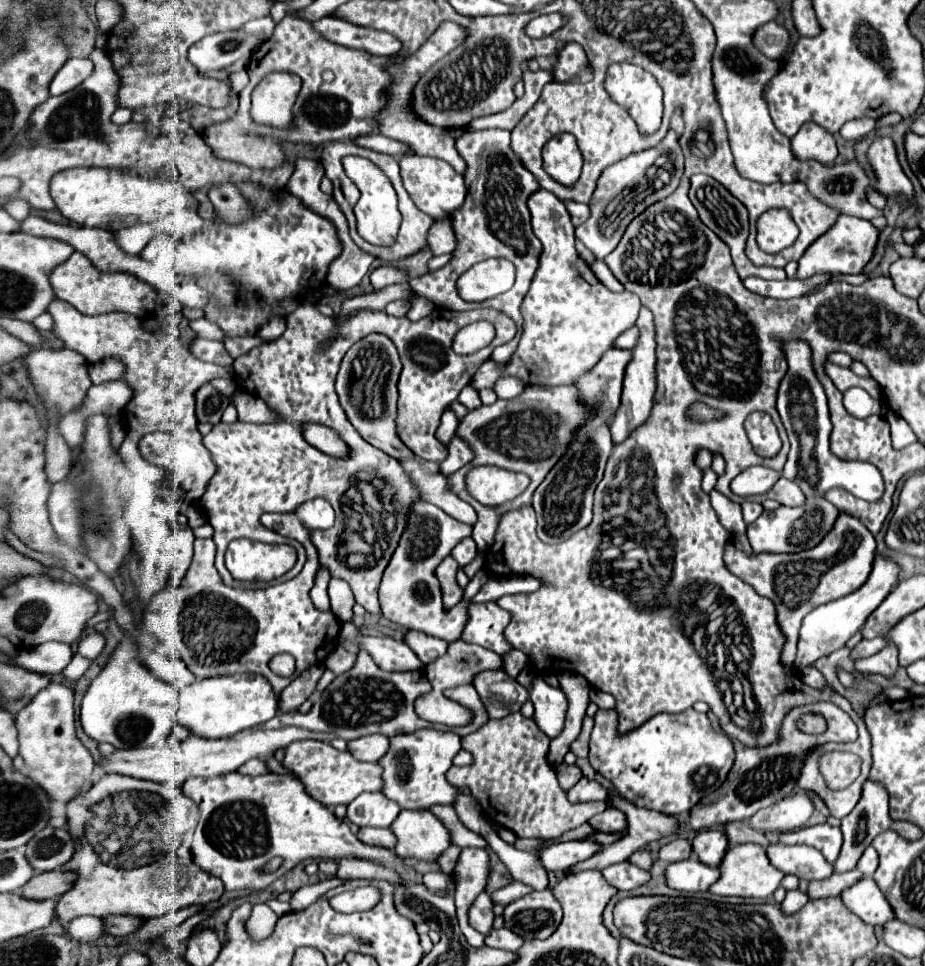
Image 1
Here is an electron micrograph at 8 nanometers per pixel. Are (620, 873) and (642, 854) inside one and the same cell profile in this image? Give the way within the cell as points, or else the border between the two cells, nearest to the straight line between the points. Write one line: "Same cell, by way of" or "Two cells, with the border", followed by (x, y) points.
Two cells, with the border (628, 861), (630, 864), (635, 864), (638, 868), (641, 868), (642, 870), (645, 870), (646, 872), (650, 873)

